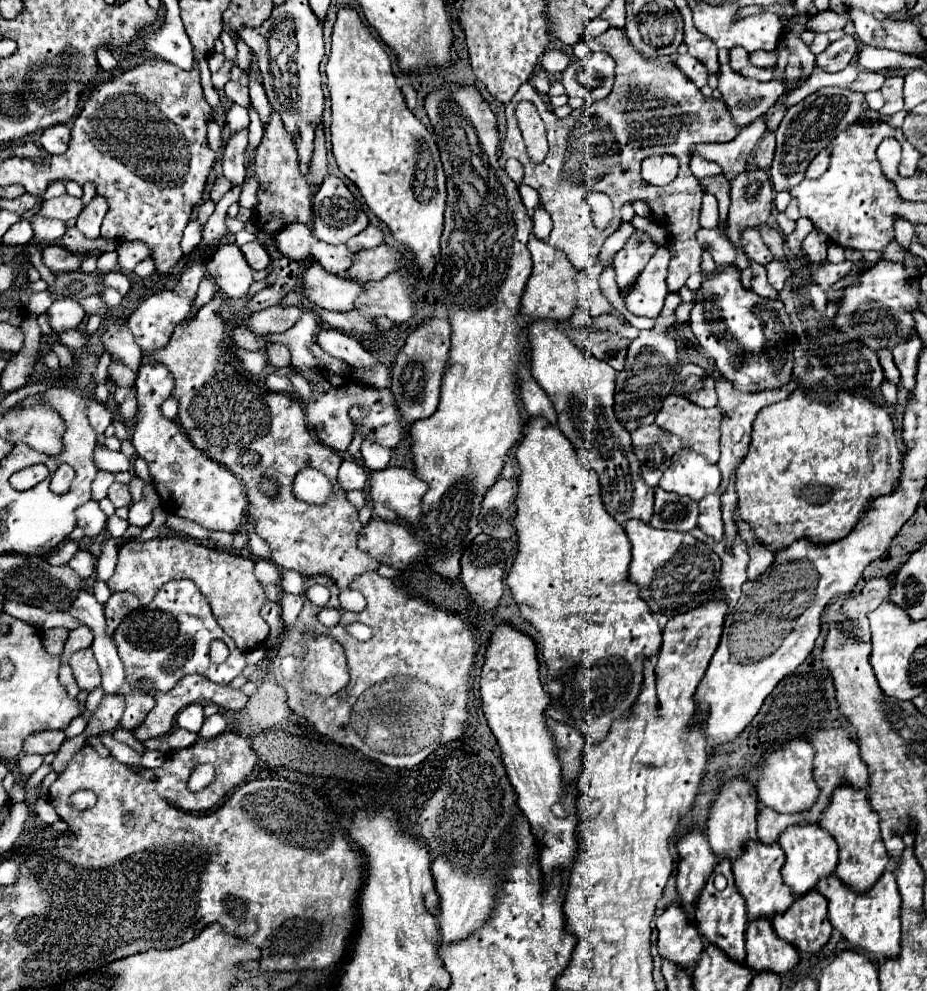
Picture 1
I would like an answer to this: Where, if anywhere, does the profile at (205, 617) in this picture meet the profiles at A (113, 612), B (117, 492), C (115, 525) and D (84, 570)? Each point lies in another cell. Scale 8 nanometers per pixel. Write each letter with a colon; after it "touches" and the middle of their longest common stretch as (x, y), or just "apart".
A: touches (123, 617)
B: apart
C: apart
D: apart

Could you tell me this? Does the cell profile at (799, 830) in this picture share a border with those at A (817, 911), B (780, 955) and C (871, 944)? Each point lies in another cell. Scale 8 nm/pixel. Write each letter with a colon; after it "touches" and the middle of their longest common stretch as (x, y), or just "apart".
A: touches (805, 893)
B: apart
C: touches (823, 879)

